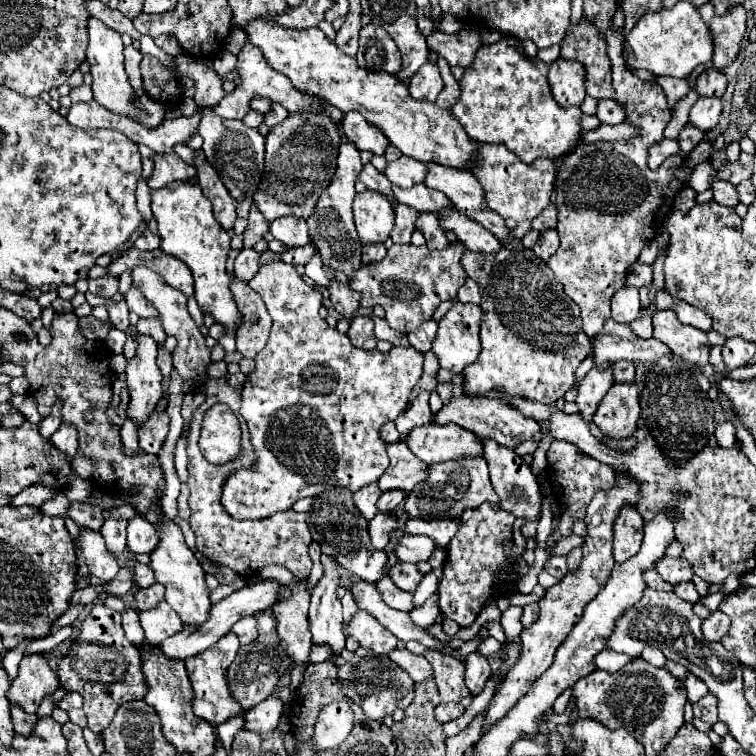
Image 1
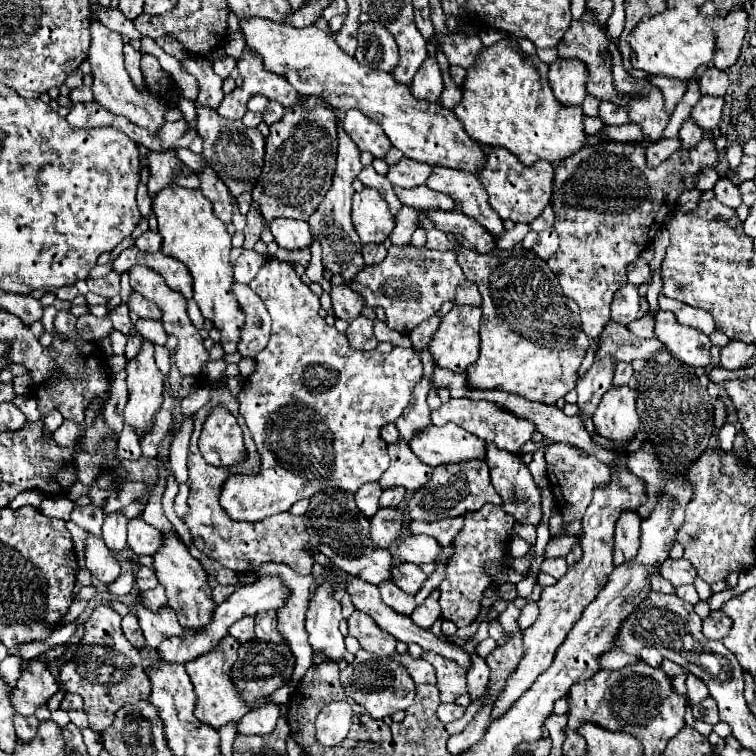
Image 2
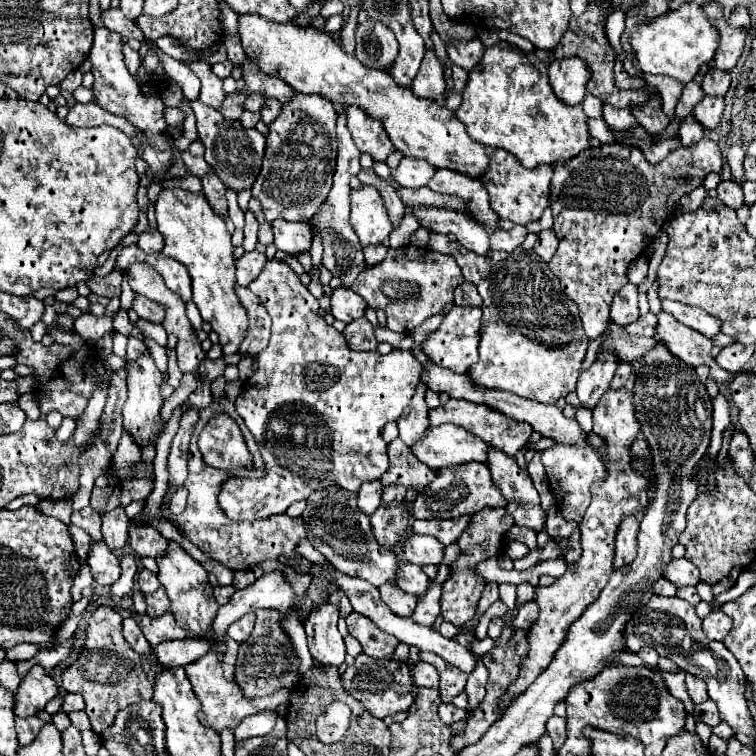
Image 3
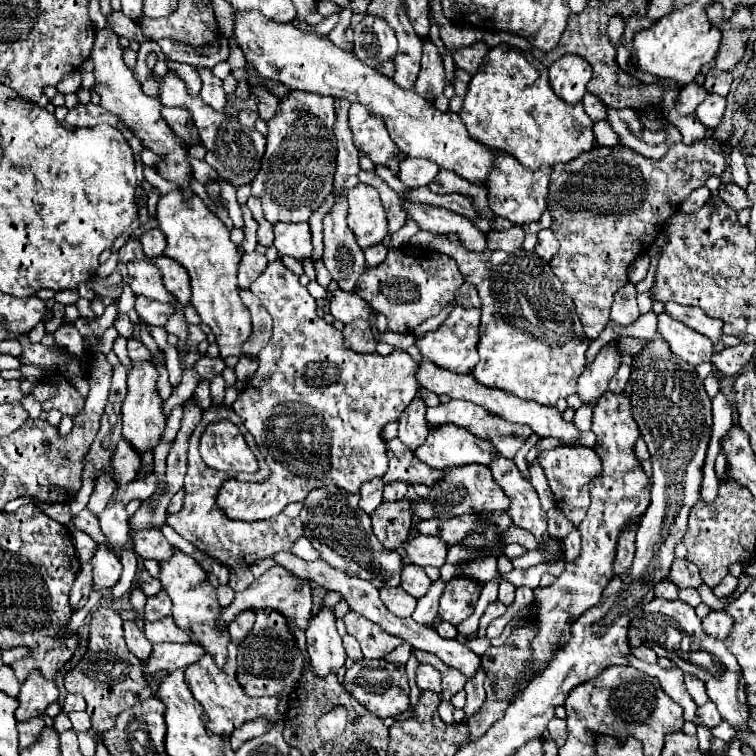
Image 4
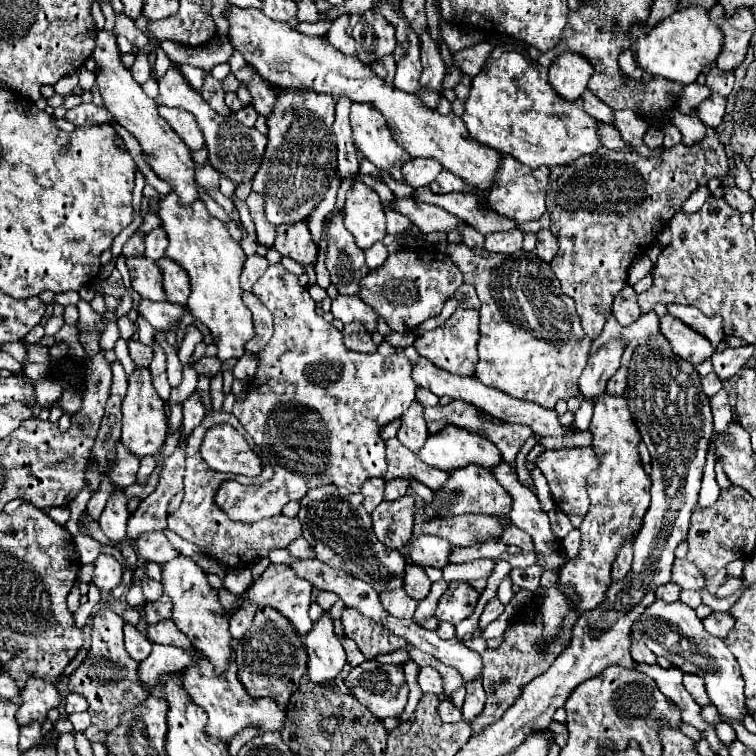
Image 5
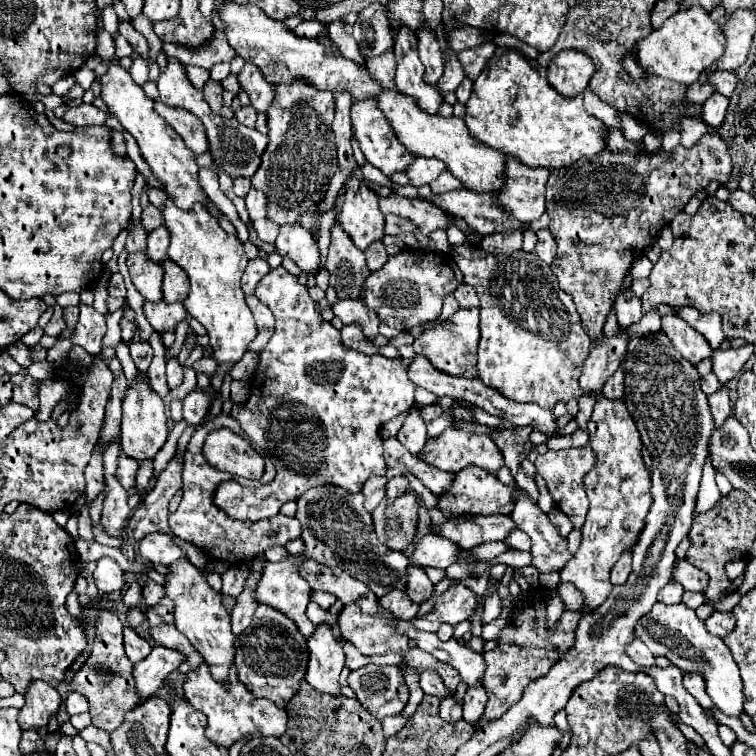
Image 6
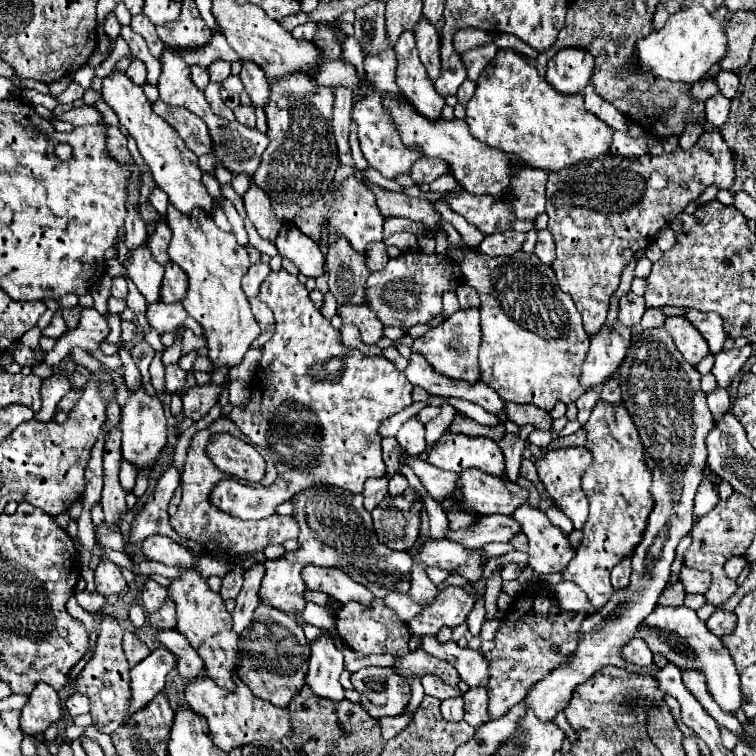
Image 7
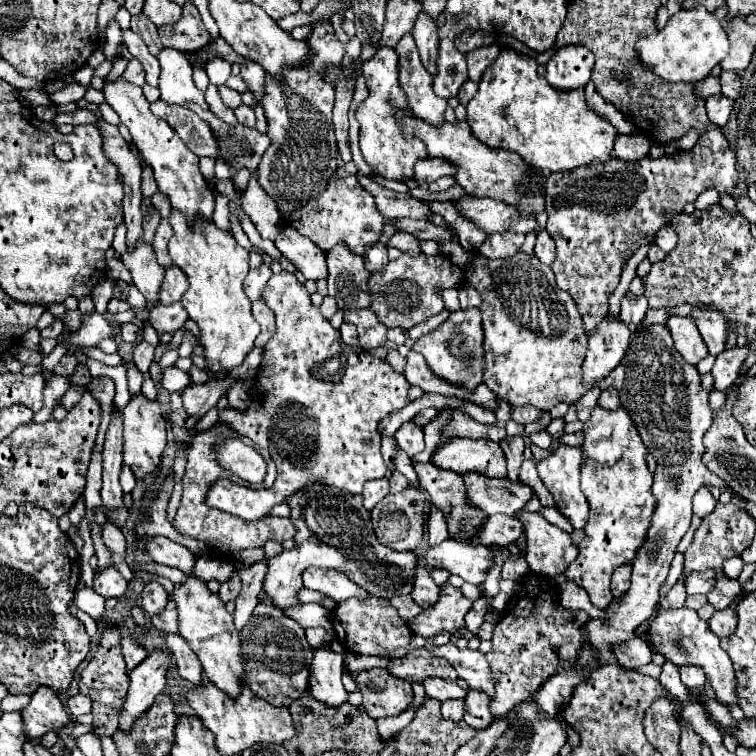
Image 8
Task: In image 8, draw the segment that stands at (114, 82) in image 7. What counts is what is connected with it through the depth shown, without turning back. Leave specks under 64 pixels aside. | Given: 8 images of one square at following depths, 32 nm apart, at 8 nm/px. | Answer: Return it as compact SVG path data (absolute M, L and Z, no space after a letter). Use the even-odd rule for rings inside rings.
M120 76L114 82L104 82L104 98L106 104L110 104L112 110L120 116L120 122L130 130L138 152L154 170L158 190L170 198L172 208L182 212L188 220L192 220L196 214L210 220L214 212L214 194L208 190L204 176L200 174L198 156L180 140L180 136L174 132L174 128L170 128L166 120L150 112L150 102L142 94L142 88L130 84L124 80L124 76Z

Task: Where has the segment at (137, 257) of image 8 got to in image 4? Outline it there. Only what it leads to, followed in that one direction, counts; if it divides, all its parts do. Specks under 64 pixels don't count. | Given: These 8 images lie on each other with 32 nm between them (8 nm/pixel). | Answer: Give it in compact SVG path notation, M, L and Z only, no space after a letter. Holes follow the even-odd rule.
M148 260L130 262L128 274L130 274L128 284L136 294L142 294L150 300L158 300L164 304L176 304L176 300L172 300L172 294L164 288L158 268L154 264L150 264Z

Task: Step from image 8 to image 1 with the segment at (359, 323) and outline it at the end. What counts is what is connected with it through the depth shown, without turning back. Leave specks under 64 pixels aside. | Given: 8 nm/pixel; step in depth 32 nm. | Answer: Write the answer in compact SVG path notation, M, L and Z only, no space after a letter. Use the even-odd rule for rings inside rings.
M326 264L322 266L330 284L328 284L328 292L330 292L330 302L332 306L348 320L354 318L354 312L358 308L358 300L360 300L360 294L354 292L348 284L342 284L336 280L336 270L334 268L328 268Z

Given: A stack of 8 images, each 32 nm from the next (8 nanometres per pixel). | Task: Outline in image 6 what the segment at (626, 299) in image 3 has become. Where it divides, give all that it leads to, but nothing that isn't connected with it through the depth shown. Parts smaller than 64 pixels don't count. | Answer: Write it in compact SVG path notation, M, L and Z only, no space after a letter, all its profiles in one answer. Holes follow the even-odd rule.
M628 288L626 292L620 292L616 296L614 302L614 310L618 316L618 324L620 326L630 326L634 322L638 322L642 318L642 306L640 306L640 298Z

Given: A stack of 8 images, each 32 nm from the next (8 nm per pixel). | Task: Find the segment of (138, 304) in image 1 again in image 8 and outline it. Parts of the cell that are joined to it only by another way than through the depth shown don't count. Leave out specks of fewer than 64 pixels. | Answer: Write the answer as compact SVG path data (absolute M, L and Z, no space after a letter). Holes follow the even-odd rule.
M180 302L164 306L164 304L154 304L148 312L148 324L158 332L170 332L174 334L176 330L184 328L184 322L188 320L188 312L184 312L184 306Z

